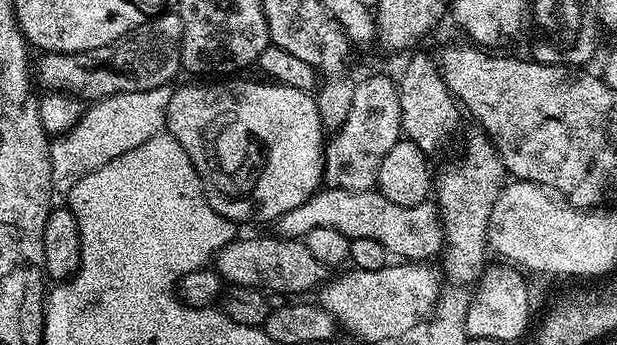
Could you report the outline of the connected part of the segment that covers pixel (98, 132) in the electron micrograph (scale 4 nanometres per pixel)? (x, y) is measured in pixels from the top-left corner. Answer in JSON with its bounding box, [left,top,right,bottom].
[50,84,173,194]

